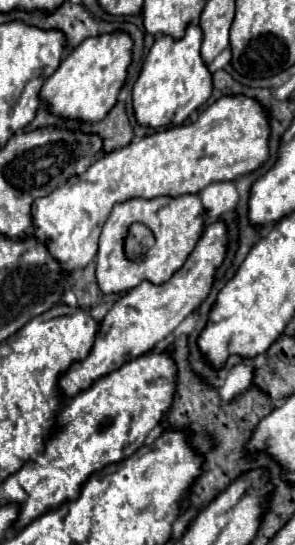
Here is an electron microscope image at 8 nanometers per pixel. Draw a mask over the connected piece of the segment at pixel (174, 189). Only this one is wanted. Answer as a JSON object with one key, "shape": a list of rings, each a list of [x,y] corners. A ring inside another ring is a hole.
{"shape":[[[244,94],[222,96],[212,106],[202,110],[198,120],[158,130],[134,144],[112,150],[104,154],[98,162],[94,162],[82,176],[72,176],[66,184],[62,184],[62,188],[50,192],[50,196],[38,198],[34,202],[34,236],[38,240],[48,242],[52,256],[62,262],[62,268],[66,268],[68,272],[82,268],[98,252],[98,238],[102,232],[102,224],[106,222],[106,216],[110,214],[114,204],[130,198],[198,194],[212,182],[236,180],[238,176],[250,174],[268,162],[270,158],[268,138],[270,138],[270,112],[256,98]]]}

